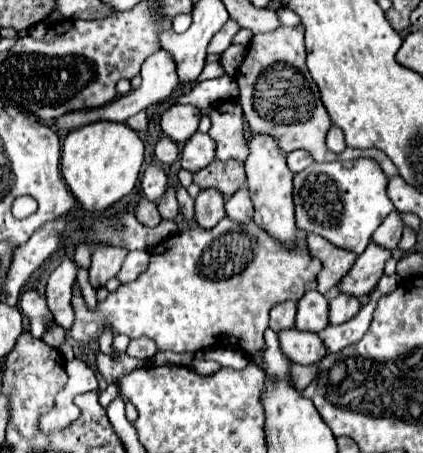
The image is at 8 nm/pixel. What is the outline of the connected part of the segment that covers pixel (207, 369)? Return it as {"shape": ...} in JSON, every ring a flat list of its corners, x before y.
{"shape":[[199,358,191,360,189,366,191,366,197,374,203,374,203,376,211,376,211,374,219,372,219,368,221,368,217,362,207,362,207,360,199,360]]}

